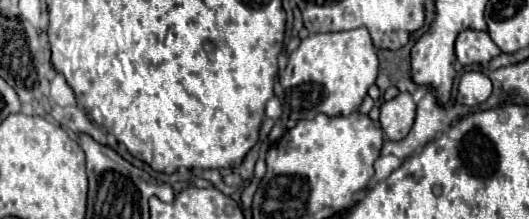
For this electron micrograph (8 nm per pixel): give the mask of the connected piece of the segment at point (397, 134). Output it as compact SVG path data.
M400 93L380 107L380 127L390 141L402 141L412 129L416 103L410 93Z

